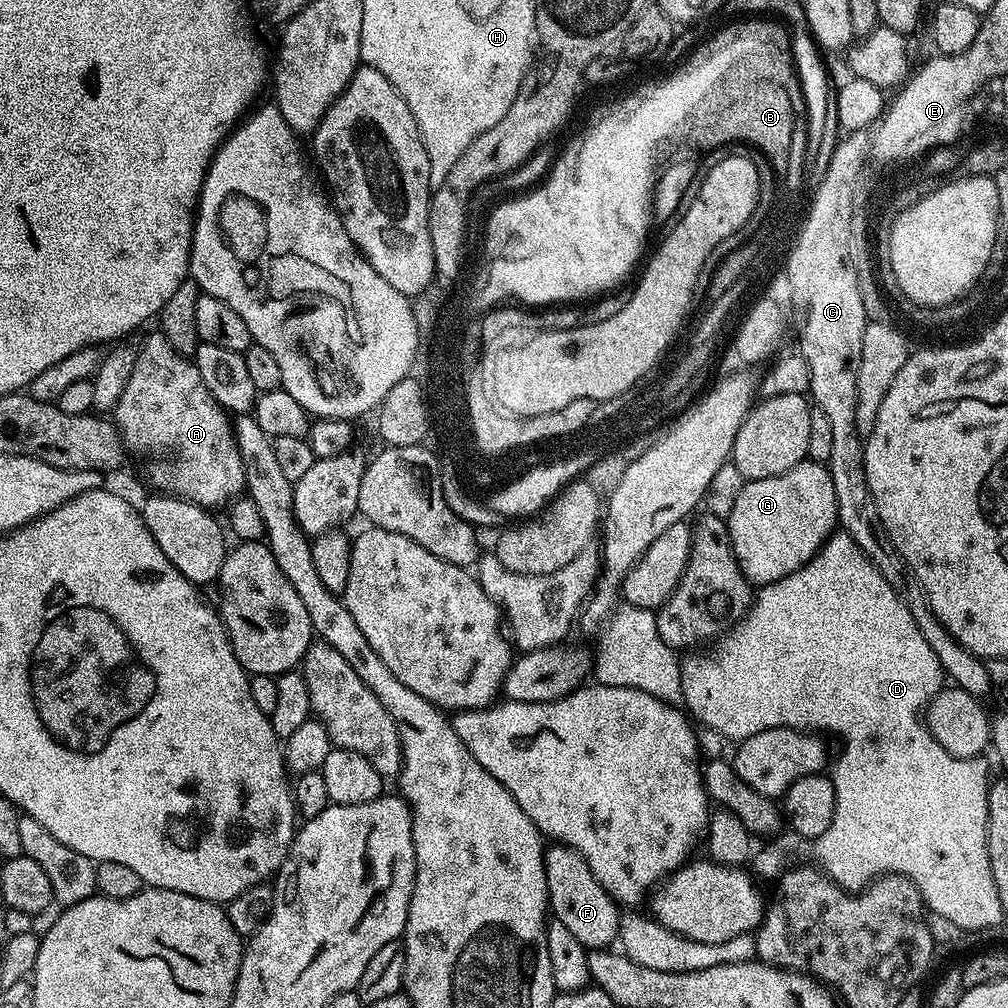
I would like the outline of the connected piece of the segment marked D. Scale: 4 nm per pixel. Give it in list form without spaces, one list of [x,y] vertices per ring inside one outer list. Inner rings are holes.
[[[843,530],[837,531],[829,536],[827,542],[818,550],[818,554],[809,564],[794,570],[794,574],[786,574],[786,578],[778,582],[763,585],[755,593],[752,606],[747,614],[735,621],[732,627],[708,650],[708,653],[704,653],[704,650],[693,651],[685,655],[680,662],[680,682],[682,684],[680,700],[687,715],[697,725],[705,724],[710,731],[725,736],[726,739],[732,740],[731,742],[745,740],[767,728],[793,728],[796,732],[813,734],[833,732],[834,735],[844,739],[844,753],[837,760],[835,757],[830,768],[832,785],[836,791],[834,818],[826,834],[822,834],[810,844],[812,856],[816,859],[813,860],[815,867],[846,892],[861,891],[879,876],[897,872],[899,876],[910,878],[914,886],[918,886],[927,911],[933,917],[941,916],[947,921],[954,922],[962,930],[979,933],[989,928],[1000,928],[1003,925],[1006,913],[1002,910],[1001,899],[998,898],[998,886],[994,886],[994,870],[990,870],[990,854],[988,853],[988,786],[990,783],[988,764],[984,758],[963,760],[954,758],[949,752],[942,750],[942,746],[933,738],[932,731],[928,729],[927,723],[921,719],[928,705],[932,703],[932,699],[940,693],[941,688],[945,687],[944,667],[940,665],[938,654],[934,654],[934,650],[930,648],[930,642],[926,642],[926,638],[922,636],[918,622],[914,622],[914,614],[906,610],[902,598],[898,598],[898,594],[888,585],[886,578],[878,574],[878,566],[874,566],[874,562],[870,562],[870,558],[862,554],[854,538],[848,536]]]

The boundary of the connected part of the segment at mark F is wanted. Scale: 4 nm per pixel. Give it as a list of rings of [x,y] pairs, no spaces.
[[[553,843],[551,846],[545,847],[544,865],[546,866],[548,906],[551,915],[558,922],[562,922],[562,926],[566,926],[566,930],[570,930],[570,934],[574,934],[574,938],[578,938],[578,942],[582,942],[584,949],[607,949],[611,945],[611,940],[613,943],[618,937],[621,914],[621,909],[613,900],[612,895],[601,886],[598,878],[594,878],[590,866],[586,866],[584,859],[572,848],[567,848],[565,844]]]

